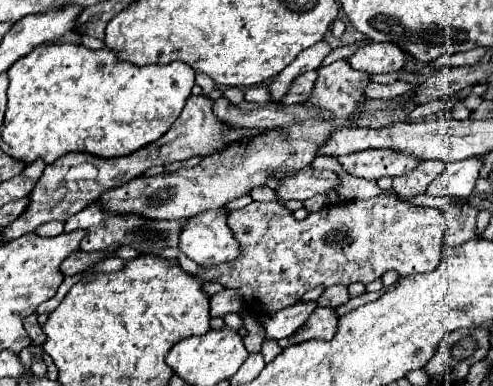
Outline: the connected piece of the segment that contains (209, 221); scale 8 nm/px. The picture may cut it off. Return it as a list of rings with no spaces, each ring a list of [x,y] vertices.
[[[223,209],[201,211],[179,235],[179,249],[199,265],[219,265],[239,255],[239,245],[225,223]]]

